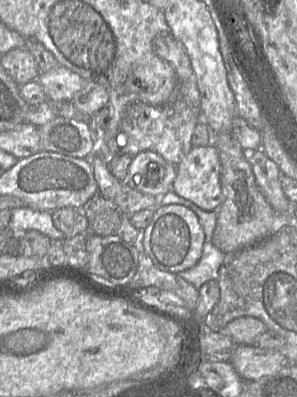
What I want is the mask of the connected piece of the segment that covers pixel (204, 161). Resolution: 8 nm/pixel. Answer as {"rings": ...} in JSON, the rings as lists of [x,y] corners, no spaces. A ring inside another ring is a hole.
{"rings":[[[196,145],[177,165],[172,190],[194,203],[219,209],[226,199],[226,185],[215,145]]]}

